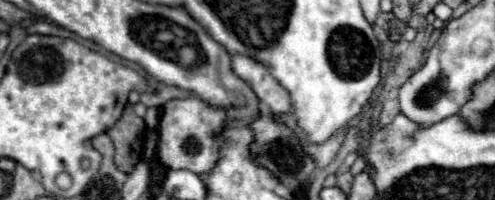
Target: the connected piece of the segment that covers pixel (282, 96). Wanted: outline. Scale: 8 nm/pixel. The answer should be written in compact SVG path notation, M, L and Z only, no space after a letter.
M234 54L232 56L232 70L252 86L260 102L264 102L274 114L290 112L290 98L288 92L276 82L276 78L256 60L250 56Z

